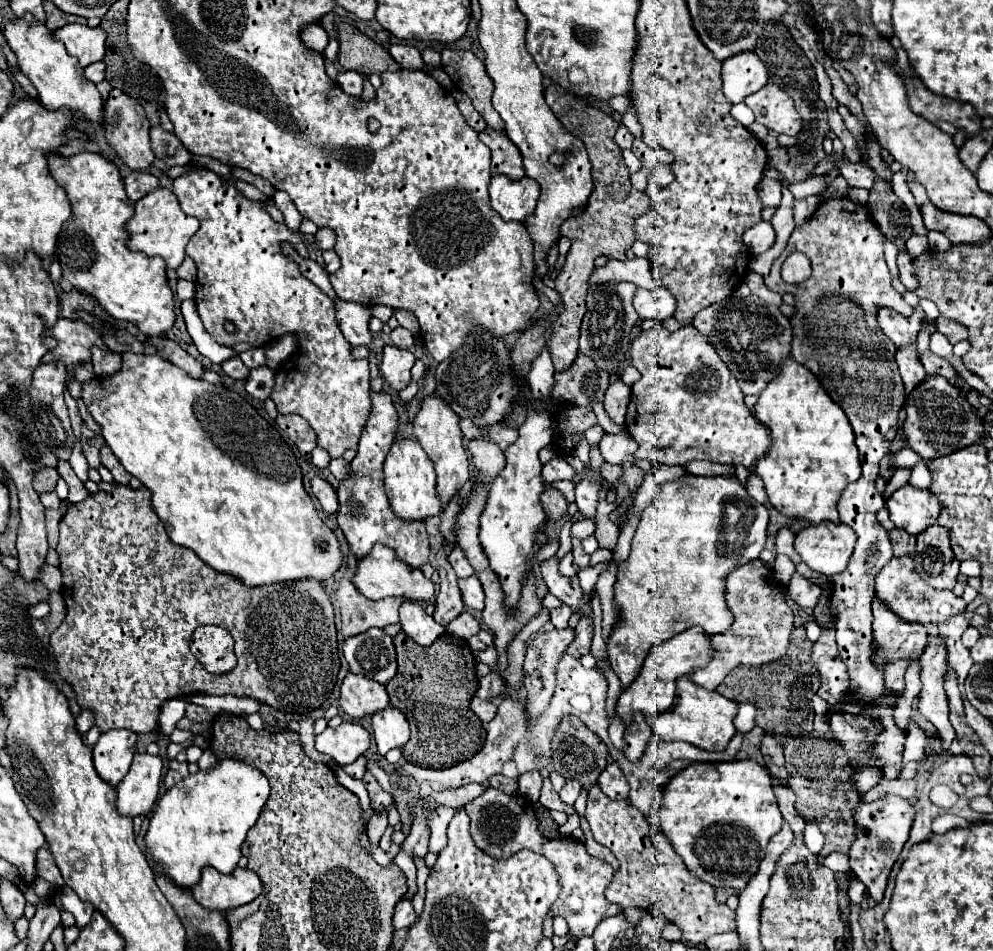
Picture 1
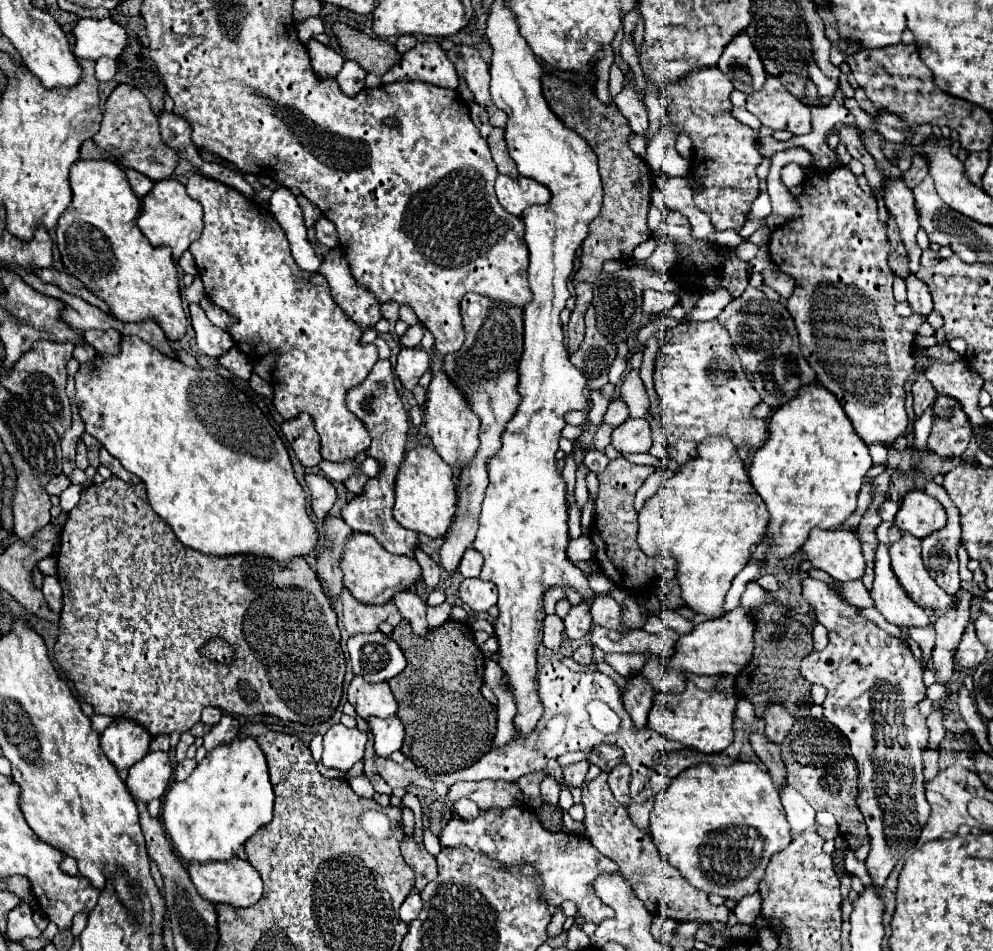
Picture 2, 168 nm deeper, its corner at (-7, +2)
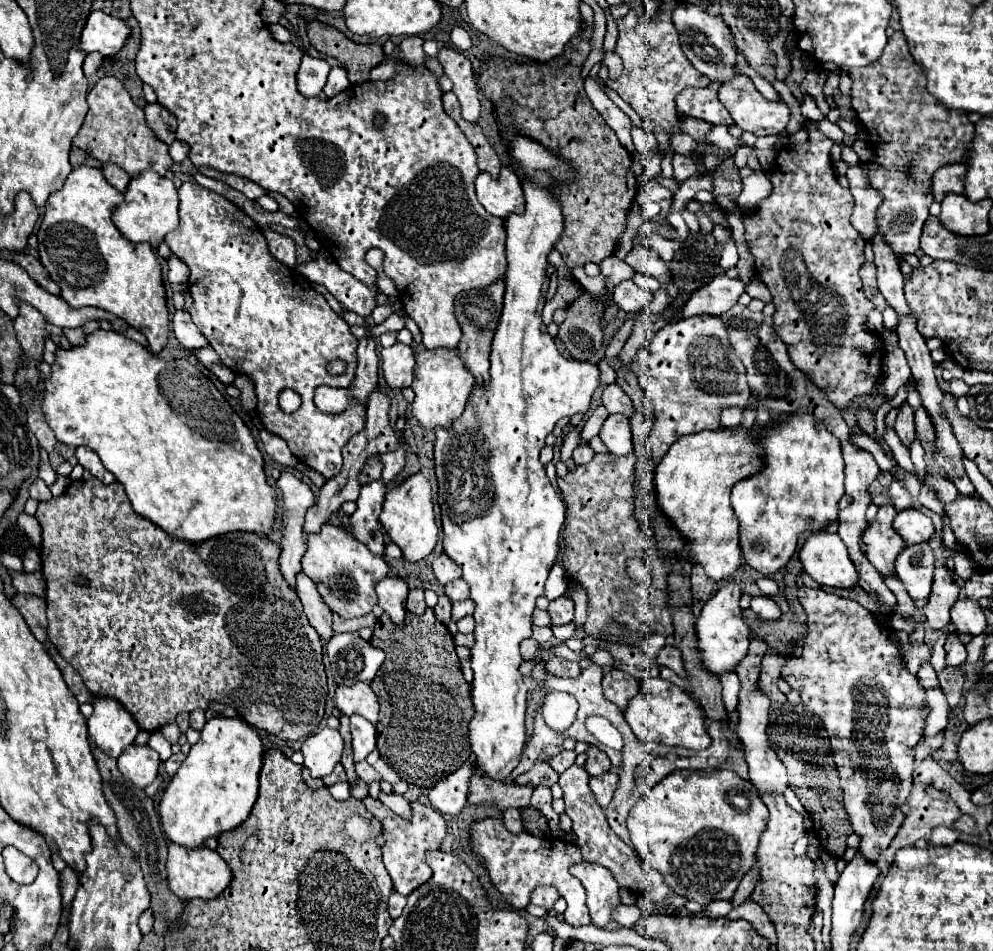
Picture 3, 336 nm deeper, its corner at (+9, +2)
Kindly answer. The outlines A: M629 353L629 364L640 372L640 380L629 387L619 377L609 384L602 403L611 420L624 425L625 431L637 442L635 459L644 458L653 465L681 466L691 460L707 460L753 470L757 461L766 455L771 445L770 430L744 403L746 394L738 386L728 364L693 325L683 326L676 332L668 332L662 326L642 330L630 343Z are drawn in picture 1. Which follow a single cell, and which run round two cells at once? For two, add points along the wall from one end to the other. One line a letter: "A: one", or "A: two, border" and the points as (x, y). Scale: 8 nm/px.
A: two, border (631, 387), (627, 406), (624, 424)

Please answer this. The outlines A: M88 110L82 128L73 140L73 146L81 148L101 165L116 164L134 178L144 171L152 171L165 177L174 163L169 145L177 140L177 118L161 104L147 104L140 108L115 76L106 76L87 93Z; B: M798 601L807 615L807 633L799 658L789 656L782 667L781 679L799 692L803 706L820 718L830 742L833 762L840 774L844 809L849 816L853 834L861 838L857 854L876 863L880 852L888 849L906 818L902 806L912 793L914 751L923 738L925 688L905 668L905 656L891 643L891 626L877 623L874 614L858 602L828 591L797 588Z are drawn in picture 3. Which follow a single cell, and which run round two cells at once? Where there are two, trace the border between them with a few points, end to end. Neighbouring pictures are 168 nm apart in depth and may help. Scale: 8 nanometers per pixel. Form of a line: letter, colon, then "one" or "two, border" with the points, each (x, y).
A: two, border (144, 109), (144, 119), (147, 127), (161, 141), (168, 145)
B: one

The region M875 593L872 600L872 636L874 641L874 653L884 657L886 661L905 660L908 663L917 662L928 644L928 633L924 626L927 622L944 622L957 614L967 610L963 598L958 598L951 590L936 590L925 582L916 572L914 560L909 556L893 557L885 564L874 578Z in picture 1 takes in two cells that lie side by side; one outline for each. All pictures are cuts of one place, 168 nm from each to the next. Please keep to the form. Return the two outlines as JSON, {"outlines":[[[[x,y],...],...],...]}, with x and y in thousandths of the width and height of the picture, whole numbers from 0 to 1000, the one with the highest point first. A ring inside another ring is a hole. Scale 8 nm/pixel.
{"outlines":[[[[915,585],[899,586],[891,593],[880,608],[880,630],[887,633],[897,644],[913,655],[928,656],[934,654],[951,654],[974,641],[970,629],[965,629],[958,620],[943,620],[932,612],[922,601],[920,589]]],[[[883,630],[878,631],[878,647],[880,687],[890,691],[892,695],[925,697],[935,677],[931,655],[913,655],[907,652]]]]}

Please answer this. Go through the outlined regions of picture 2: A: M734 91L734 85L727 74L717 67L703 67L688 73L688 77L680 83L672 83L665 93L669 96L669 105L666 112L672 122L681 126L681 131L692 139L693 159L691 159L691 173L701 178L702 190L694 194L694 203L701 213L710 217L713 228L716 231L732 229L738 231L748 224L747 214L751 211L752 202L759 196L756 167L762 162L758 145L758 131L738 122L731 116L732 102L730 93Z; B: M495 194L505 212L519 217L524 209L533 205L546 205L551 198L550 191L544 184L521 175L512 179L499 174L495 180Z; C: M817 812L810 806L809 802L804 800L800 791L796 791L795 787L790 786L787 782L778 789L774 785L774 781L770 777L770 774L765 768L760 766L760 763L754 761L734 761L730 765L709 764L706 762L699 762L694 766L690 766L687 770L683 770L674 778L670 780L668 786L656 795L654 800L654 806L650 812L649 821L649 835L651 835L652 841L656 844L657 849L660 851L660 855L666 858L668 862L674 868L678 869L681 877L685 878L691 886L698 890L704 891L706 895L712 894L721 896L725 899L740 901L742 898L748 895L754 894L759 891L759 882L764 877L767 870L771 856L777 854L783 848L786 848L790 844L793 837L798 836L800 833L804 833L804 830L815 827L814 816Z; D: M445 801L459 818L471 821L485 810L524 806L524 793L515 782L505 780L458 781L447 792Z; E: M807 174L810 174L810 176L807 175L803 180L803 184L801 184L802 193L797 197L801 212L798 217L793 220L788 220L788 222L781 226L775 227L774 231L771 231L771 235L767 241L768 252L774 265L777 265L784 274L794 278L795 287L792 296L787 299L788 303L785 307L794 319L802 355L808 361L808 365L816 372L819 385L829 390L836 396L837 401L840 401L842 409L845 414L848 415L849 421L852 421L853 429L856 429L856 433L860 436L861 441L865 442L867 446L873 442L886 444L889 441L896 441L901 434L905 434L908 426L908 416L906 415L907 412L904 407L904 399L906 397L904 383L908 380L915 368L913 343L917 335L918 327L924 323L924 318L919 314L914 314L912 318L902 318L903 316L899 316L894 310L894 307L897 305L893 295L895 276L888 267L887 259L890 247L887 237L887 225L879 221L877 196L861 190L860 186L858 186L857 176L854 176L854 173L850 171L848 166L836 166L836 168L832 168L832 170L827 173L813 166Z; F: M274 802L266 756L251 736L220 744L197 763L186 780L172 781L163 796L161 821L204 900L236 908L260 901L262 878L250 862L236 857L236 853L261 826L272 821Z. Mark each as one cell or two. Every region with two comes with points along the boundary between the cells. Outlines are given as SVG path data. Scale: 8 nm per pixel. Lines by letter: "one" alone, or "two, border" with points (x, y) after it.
A: one
B: one
C: two, border (779, 789), (778, 795), (790, 826), (792, 837)
D: two, border (452, 806), (456, 799), (464, 797), (470, 799), (481, 810)
E: one
F: two, border (235, 857), (227, 860), (192, 861), (186, 864)

